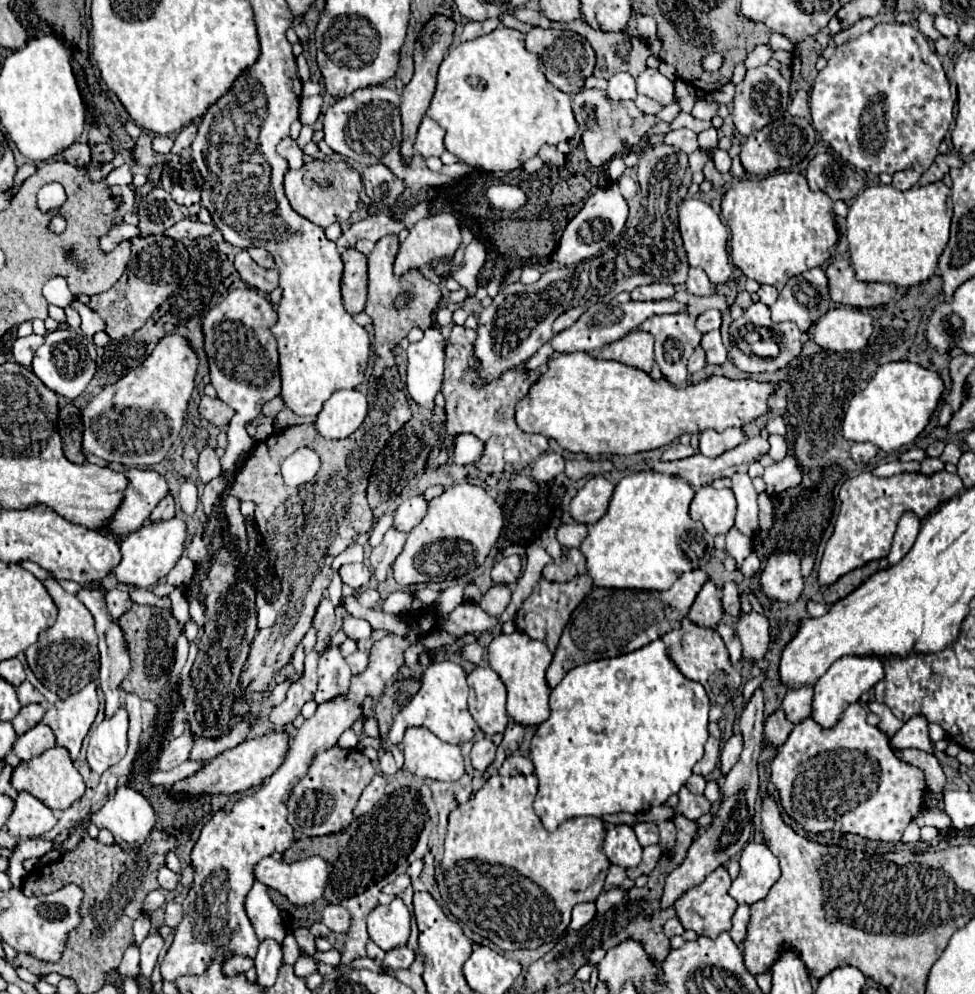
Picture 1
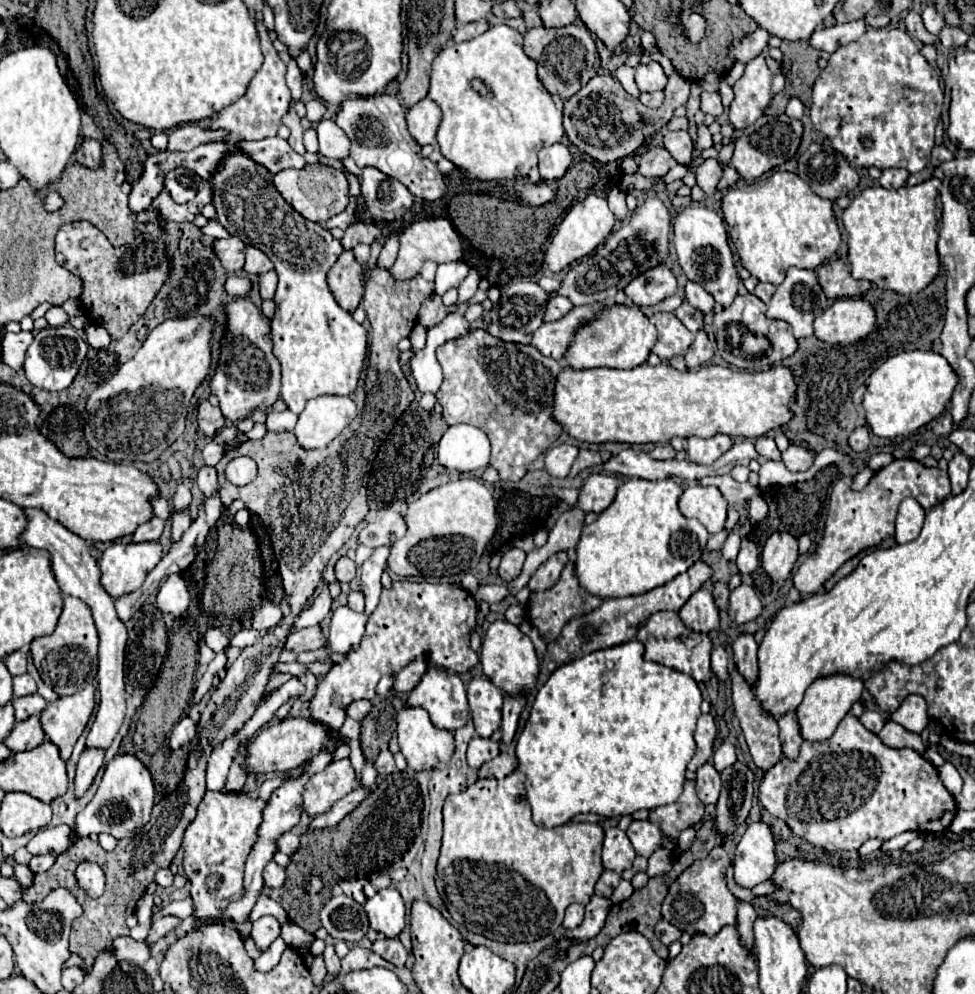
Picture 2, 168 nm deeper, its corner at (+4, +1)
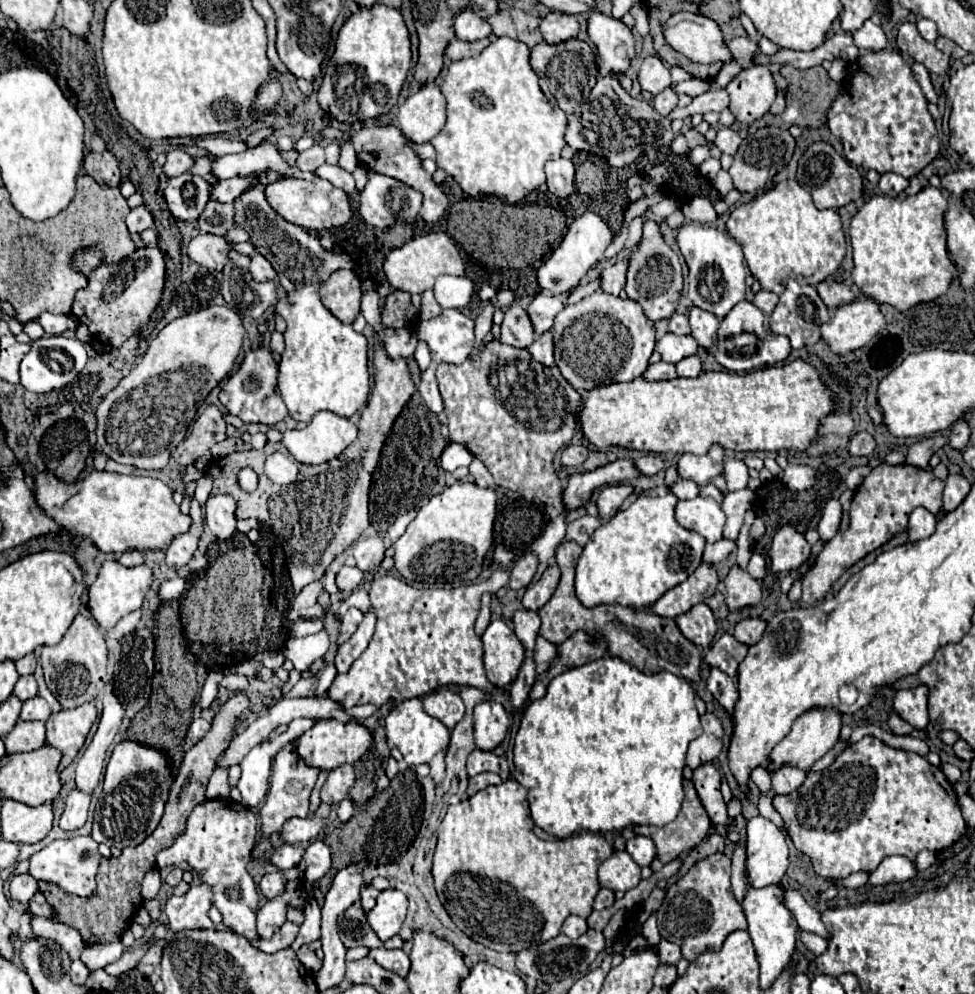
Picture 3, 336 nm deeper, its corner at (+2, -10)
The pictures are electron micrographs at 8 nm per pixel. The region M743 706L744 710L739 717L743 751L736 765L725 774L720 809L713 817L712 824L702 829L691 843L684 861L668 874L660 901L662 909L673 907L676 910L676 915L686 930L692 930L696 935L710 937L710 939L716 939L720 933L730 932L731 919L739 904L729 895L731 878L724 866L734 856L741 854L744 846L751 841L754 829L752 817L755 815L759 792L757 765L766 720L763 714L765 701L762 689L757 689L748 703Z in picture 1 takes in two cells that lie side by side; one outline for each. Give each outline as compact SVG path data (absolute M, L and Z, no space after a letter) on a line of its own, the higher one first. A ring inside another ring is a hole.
M757 689L748 703L743 706L744 710L739 717L739 728L743 737L742 754L731 771L725 774L726 780L721 790L720 809L713 817L712 824L700 831L700 834L691 843L684 861L668 874L660 901L662 909L674 907L676 901L684 896L686 891L700 885L717 867L727 865L734 856L741 854L744 846L752 839L754 829L752 817L755 815L754 810L759 792L757 765L766 720L763 714L765 701L762 689Z
M724 866L717 867L700 885L689 889L676 901L673 908L686 930L692 930L696 935L710 939L716 939L720 933L730 932L731 919L739 904L729 895L731 878L728 874Z

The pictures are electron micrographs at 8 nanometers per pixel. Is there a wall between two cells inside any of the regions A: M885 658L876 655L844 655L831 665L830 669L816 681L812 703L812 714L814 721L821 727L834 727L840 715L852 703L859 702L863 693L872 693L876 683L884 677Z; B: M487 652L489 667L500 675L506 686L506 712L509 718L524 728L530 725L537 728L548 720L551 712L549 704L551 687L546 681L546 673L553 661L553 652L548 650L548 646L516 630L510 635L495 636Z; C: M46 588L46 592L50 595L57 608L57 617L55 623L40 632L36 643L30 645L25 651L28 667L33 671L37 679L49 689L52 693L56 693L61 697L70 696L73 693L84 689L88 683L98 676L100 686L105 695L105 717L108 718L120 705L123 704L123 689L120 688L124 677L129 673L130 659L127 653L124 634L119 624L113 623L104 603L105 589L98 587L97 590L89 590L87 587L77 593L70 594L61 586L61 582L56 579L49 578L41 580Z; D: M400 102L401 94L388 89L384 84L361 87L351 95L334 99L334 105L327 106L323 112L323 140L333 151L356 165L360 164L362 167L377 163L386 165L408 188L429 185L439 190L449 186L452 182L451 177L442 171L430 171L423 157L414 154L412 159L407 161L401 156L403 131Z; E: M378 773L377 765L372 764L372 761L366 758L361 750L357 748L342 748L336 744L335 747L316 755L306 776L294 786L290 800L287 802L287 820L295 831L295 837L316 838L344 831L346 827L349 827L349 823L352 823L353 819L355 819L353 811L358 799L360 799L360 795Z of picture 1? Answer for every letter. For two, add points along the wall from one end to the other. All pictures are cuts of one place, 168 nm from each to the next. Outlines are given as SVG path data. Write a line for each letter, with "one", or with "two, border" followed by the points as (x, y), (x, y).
A: one
B: one
C: two, border (77, 595), (77, 598), (94, 619), (99, 656), (97, 675)
D: one
E: one

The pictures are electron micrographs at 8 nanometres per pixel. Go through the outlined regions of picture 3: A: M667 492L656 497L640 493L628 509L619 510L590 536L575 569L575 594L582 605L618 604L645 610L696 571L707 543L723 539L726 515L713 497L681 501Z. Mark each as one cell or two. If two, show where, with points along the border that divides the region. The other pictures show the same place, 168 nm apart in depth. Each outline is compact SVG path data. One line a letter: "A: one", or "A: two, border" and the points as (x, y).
A: two, border (679, 500), (674, 508), (674, 517), (685, 528), (695, 530), (707, 542)

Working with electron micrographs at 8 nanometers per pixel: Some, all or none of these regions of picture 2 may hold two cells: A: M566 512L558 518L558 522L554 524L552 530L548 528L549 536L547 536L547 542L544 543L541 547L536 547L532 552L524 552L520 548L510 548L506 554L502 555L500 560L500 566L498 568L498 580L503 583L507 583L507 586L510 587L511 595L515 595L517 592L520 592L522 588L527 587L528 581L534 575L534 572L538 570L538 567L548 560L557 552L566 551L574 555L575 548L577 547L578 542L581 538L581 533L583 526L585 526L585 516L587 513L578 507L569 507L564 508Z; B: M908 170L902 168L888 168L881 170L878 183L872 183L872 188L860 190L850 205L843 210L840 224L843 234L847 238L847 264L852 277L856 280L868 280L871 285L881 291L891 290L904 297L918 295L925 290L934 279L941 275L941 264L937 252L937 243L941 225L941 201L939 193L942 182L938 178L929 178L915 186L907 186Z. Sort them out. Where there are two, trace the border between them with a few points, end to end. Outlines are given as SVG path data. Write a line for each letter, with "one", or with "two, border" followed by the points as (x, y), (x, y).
A: two, border (527, 553), (520, 572), (507, 583)
B: two, border (877, 183), (886, 188), (897, 188), (905, 185)

